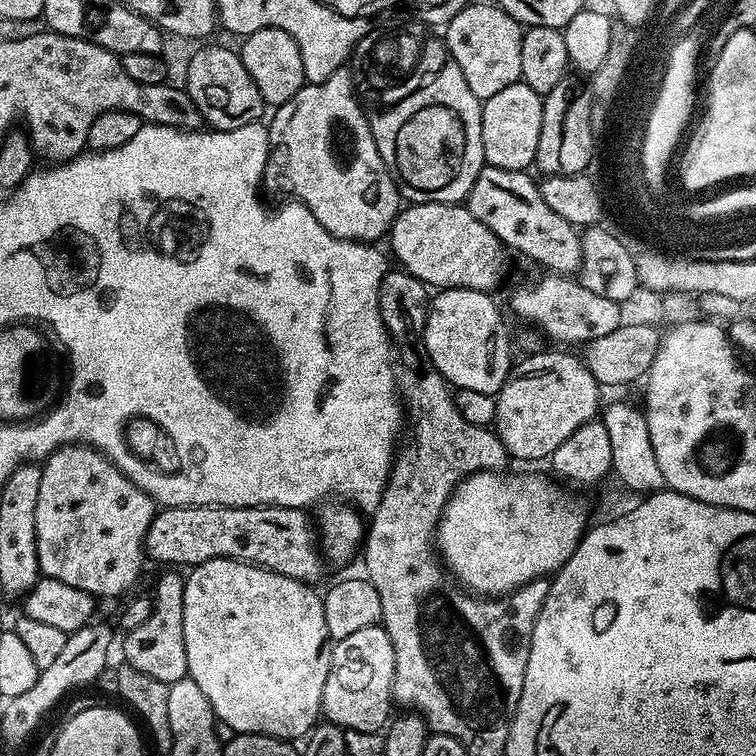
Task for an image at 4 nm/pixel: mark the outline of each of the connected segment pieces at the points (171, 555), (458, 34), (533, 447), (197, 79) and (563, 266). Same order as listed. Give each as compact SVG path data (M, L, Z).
M187 504L177 508L161 507L156 517L150 522L150 530L146 530L144 550L149 561L157 560L160 566L195 566L213 560L241 560L244 564L256 564L260 568L269 568L271 572L282 574L286 578L301 580L309 586L315 585L316 579L326 567L322 553L318 547L318 533L309 513L302 508L232 508L219 504Z
M496 2L492 4L465 3L464 8L458 10L454 18L450 18L450 22L442 32L443 42L450 50L452 60L458 62L458 70L462 70L462 78L466 78L466 86L474 90L474 94L481 102L494 98L494 94L506 90L506 86L521 83L523 37L524 28L520 21L510 18L510 14L506 14L506 10L502 10Z
M541 350L525 355L524 361L513 363L512 371L509 372L506 382L496 393L496 418L494 431L497 438L502 442L504 449L508 451L509 457L515 460L544 460L547 461L586 422L597 419L602 408L600 393L602 388L596 383L594 374L587 368L585 362L579 355L571 356L571 351L556 350L560 352L548 352Z
M215 42L209 44L209 48L200 46L191 58L186 89L188 97L200 111L201 121L209 129L222 132L257 123L266 111L266 105L262 94L258 94L258 86L254 86L254 78L250 78L246 66L242 66L239 51Z
M486 166L478 174L474 186L470 190L466 206L482 226L486 226L500 240L500 243L512 248L516 252L521 252L524 256L529 256L536 264L541 264L541 269L552 274L576 274L580 271L580 259L582 250L580 249L581 233L577 225L566 222L566 218L554 214L550 206L546 206L546 198L542 198L539 183L528 177L527 171L515 172L514 170L502 170Z

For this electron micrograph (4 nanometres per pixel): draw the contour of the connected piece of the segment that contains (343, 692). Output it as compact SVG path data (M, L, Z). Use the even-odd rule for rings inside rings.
M366 626L366 630L335 641L330 648L326 686L322 690L323 719L345 730L379 733L389 723L388 711L394 708L393 682L394 648L383 626Z

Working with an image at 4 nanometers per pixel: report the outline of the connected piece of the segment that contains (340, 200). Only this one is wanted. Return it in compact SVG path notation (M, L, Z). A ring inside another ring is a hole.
M341 70L330 74L330 78L326 78L326 82L321 84L305 83L304 87L298 90L298 94L294 94L294 98L290 98L290 102L279 105L275 109L276 112L272 116L272 124L267 125L268 129L268 150L270 153L270 164L274 169L284 175L286 183L292 187L292 192L299 203L304 204L310 214L314 214L314 218L318 218L318 222L330 234L334 234L339 240L358 240L361 242L376 242L376 239L387 237L388 229L392 227L396 221L396 213L402 207L402 197L400 191L397 190L396 184L392 180L392 176L388 173L387 166L382 162L382 154L378 154L378 146L372 137L372 131L368 125L368 118L364 114L361 101L354 95L354 80L347 71Z

